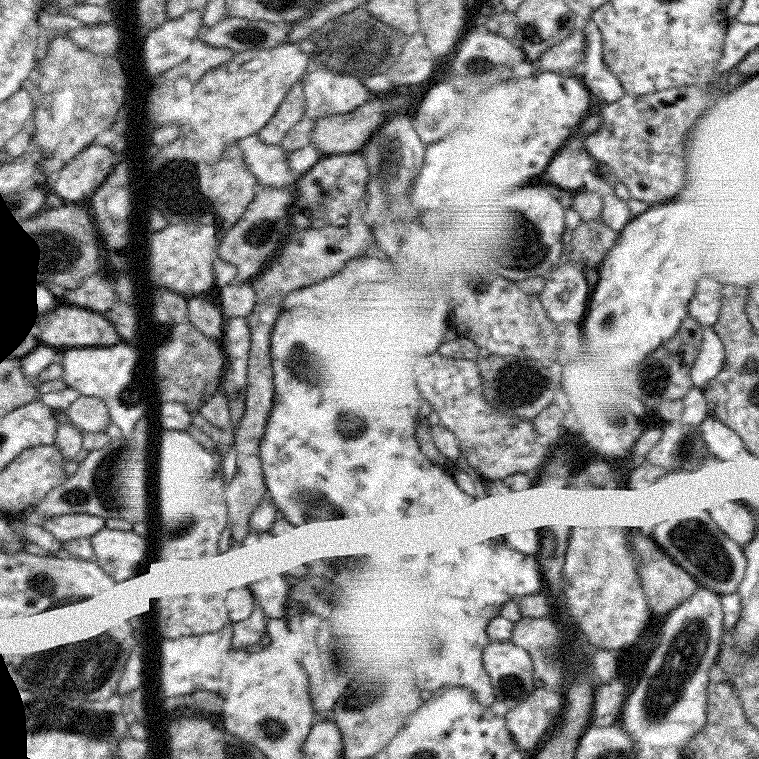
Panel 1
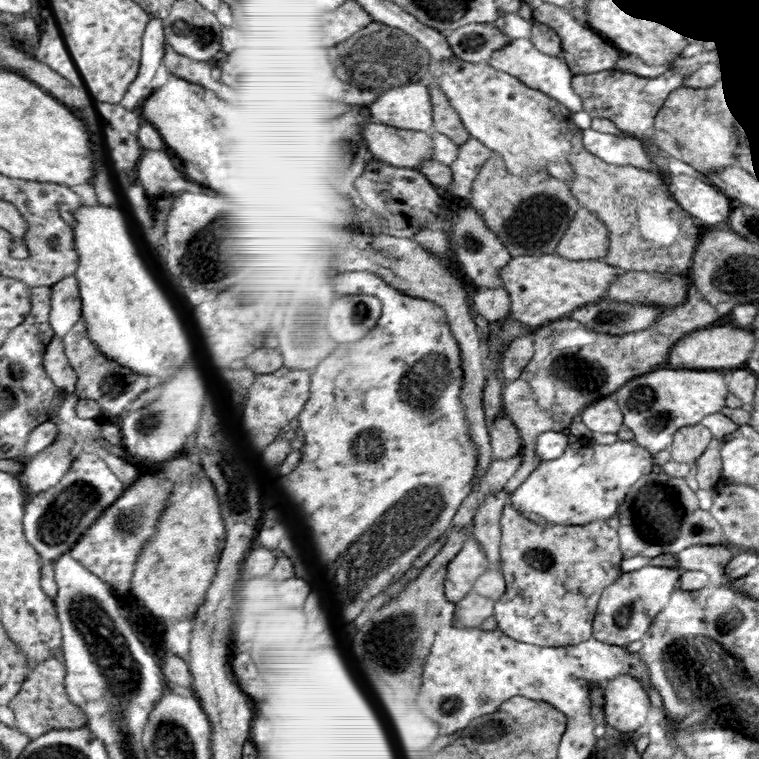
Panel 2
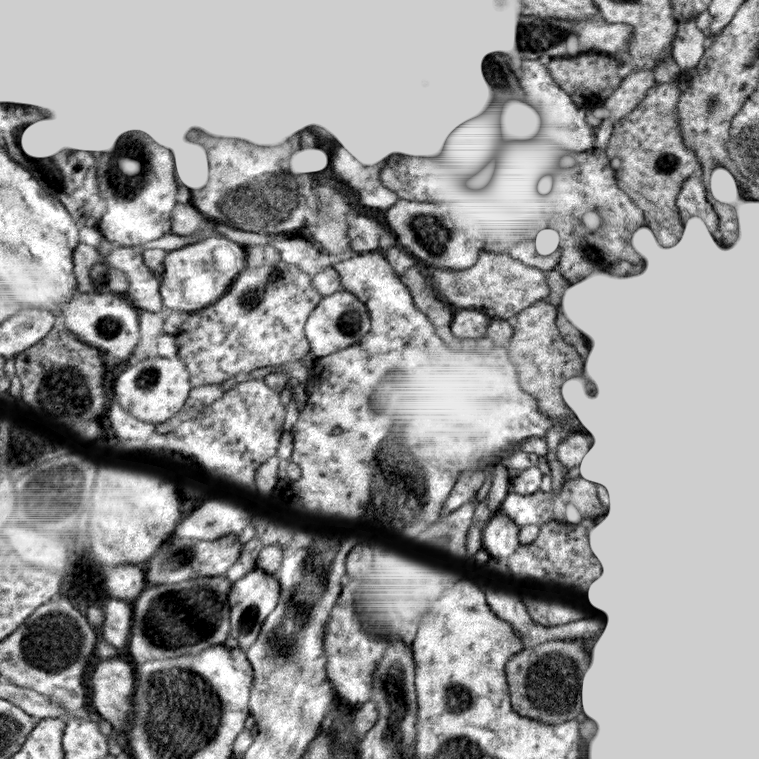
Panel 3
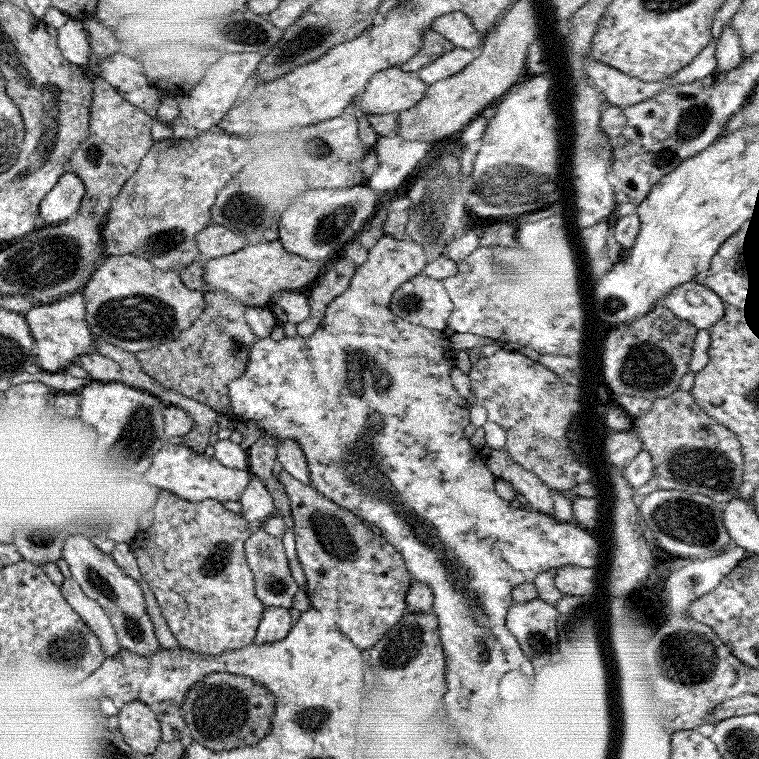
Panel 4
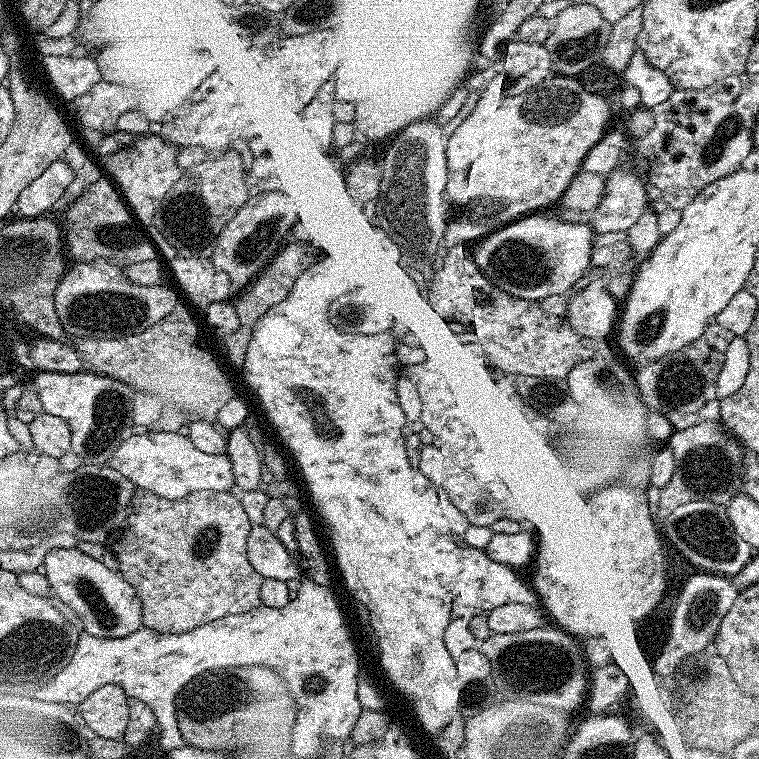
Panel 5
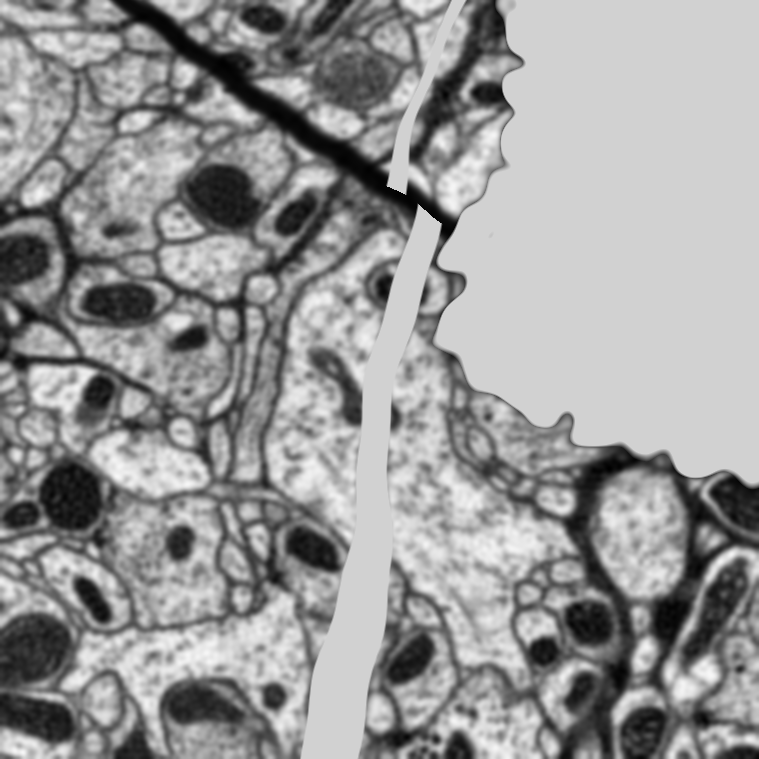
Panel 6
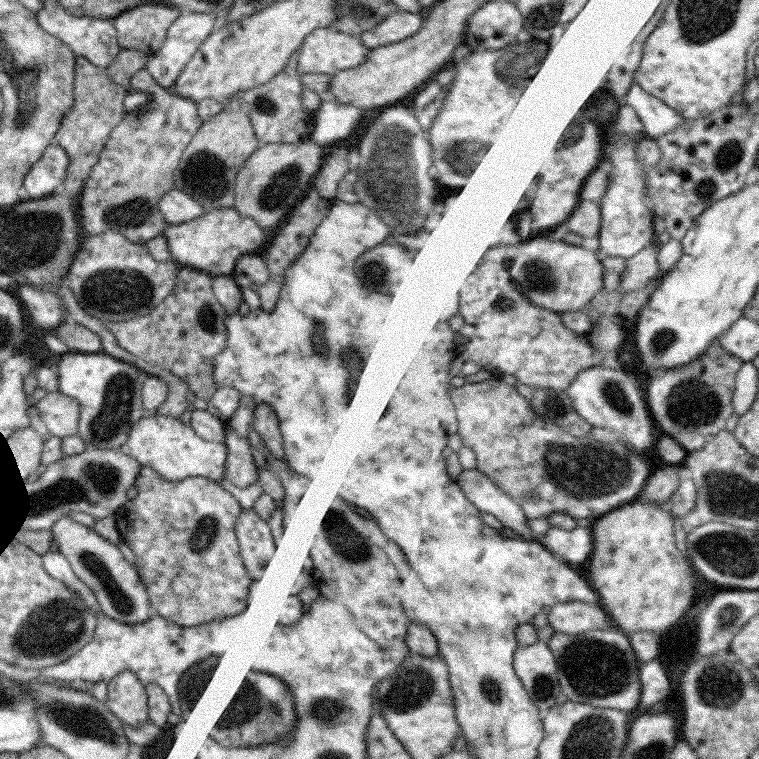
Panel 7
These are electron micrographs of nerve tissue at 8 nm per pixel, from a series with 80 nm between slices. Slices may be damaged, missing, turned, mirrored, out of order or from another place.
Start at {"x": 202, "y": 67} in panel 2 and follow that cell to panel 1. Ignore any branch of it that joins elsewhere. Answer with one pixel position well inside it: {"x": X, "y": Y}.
{"x": 569, "y": 52}

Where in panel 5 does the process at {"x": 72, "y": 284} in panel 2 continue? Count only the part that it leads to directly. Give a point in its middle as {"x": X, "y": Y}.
{"x": 736, "y": 315}

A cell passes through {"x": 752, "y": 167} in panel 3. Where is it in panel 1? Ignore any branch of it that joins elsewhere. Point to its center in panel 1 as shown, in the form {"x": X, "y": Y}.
{"x": 11, "y": 115}

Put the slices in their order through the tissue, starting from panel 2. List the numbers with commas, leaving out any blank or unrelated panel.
2, 1, 6, 5, 7, 4, 3

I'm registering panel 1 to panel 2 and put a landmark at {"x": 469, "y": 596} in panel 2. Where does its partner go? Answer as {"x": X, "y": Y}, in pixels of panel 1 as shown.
{"x": 256, "y": 619}

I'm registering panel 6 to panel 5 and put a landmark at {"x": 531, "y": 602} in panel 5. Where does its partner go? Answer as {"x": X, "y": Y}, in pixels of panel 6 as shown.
{"x": 591, "y": 556}

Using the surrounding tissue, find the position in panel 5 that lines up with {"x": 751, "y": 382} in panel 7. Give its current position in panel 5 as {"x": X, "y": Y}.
{"x": 745, "y": 354}

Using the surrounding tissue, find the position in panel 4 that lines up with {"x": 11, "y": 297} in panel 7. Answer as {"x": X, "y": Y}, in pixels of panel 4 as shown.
{"x": 20, "y": 322}

